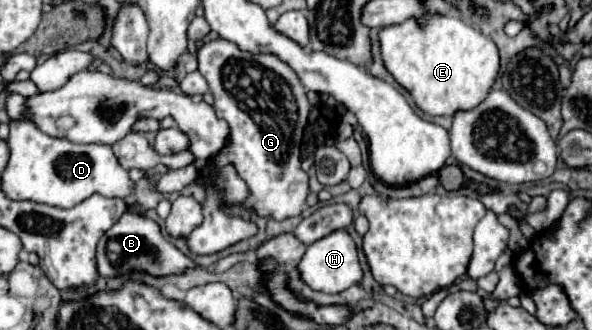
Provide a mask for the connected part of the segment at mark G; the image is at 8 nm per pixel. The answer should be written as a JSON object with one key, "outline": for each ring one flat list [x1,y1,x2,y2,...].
{"outline":[[220,37,198,45,194,57,214,95,216,117,230,125,226,145,210,157,208,185,220,187,220,169,234,165,250,191,242,207,274,221,300,215,308,195,308,173,300,167,300,141,310,103,298,75,274,53,248,53]]}

